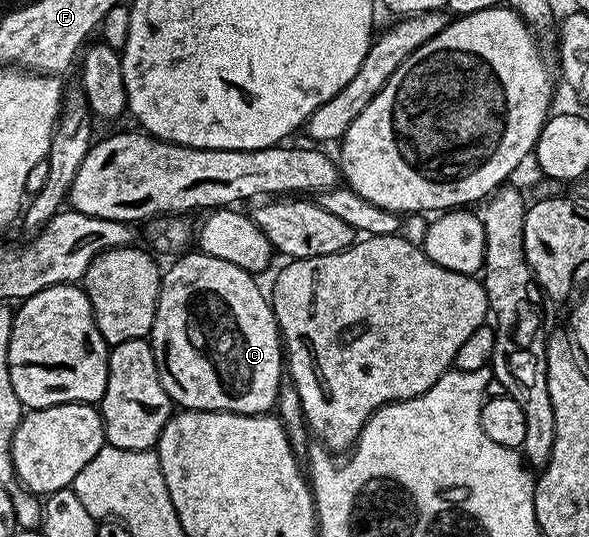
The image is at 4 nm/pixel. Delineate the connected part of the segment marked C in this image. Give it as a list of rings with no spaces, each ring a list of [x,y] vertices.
[[[187,251],[182,254],[171,266],[166,266],[159,282],[159,302],[155,308],[153,327],[149,334],[151,350],[157,363],[157,375],[161,379],[161,387],[170,395],[172,402],[183,409],[200,409],[201,411],[217,411],[218,413],[271,413],[279,400],[279,380],[285,376],[285,349],[281,344],[279,327],[275,323],[275,311],[266,292],[259,290],[254,276],[246,273],[241,267],[233,263],[225,263],[225,259],[217,259],[208,253]]]

